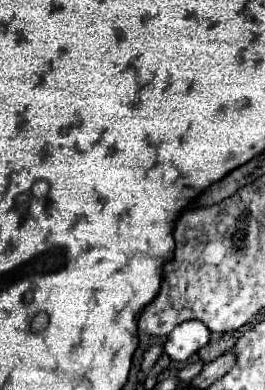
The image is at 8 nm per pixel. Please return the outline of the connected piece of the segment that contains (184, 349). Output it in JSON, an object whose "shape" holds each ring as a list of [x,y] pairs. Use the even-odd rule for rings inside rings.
{"shape":[[[191,319],[177,325],[171,331],[163,349],[173,361],[187,361],[207,343],[209,343],[209,329],[203,325],[203,321]]]}

